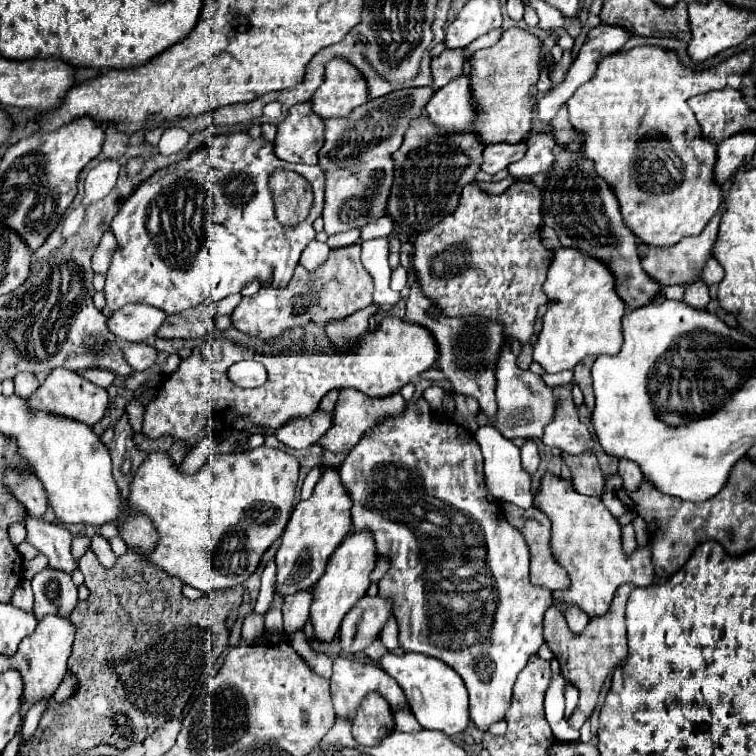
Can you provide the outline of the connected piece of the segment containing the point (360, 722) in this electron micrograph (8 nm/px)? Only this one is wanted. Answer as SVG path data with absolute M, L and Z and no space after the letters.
M369 693L359 705L353 719L353 737L361 737L359 745L371 747L377 745L383 737L389 737L389 733L393 731L395 721L389 703L379 693Z

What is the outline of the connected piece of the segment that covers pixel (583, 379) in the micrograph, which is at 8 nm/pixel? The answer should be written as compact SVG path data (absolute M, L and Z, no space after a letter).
M585 357L575 369L575 383L581 387L583 395L585 395L585 405L589 411L593 411L593 405L595 405L595 397L593 397L593 387L591 387L591 367L593 367L593 361L591 357Z

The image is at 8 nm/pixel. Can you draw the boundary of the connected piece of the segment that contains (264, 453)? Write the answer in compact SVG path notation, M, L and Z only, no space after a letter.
M265 445L241 453L215 453L193 475L181 471L181 465L175 465L165 453L149 453L149 457L131 475L129 495L125 499L129 505L127 513L145 515L149 521L153 521L159 539L153 551L145 555L151 565L163 569L171 577L179 577L185 585L213 593L245 583L257 569L261 555L285 529L297 475L299 463L295 457Z

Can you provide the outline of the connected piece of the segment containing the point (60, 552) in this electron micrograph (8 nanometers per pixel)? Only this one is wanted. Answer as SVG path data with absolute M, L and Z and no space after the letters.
M23 517L25 529L27 529L27 541L43 555L49 559L49 567L71 573L78 567L71 553L72 535L71 533L57 525L57 523L47 523L41 517Z

